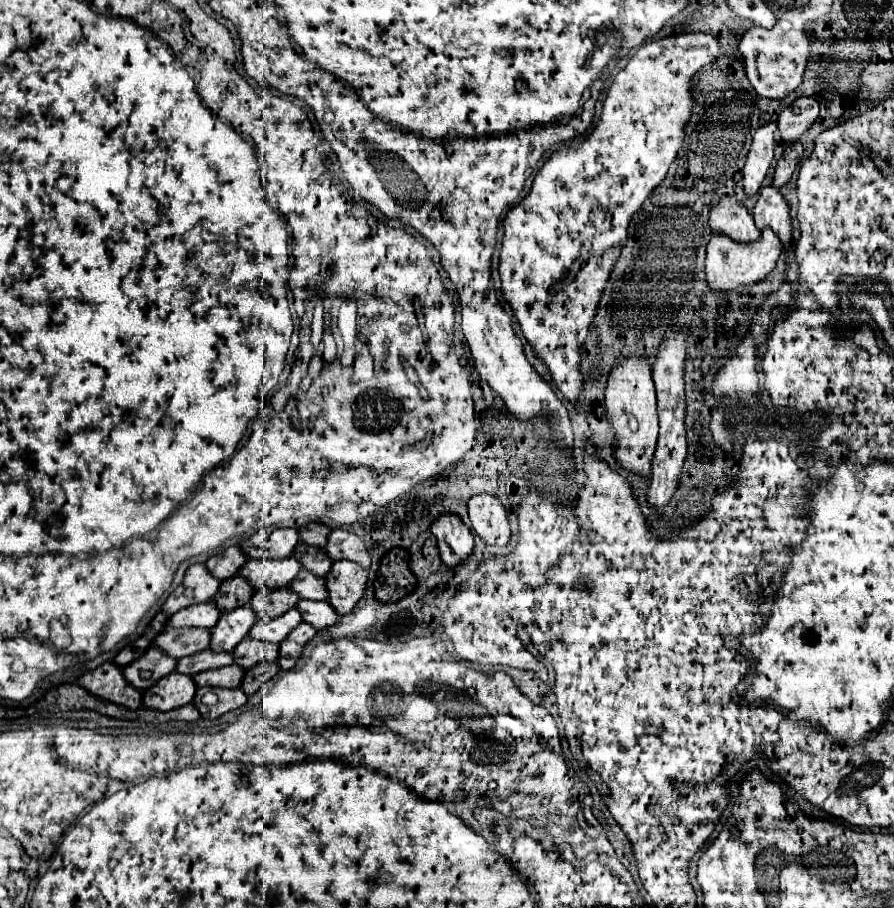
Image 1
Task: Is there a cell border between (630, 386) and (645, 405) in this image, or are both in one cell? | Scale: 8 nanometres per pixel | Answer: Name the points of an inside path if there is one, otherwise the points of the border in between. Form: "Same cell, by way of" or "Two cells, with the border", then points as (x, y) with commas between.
Same cell, by way of (636, 398)

